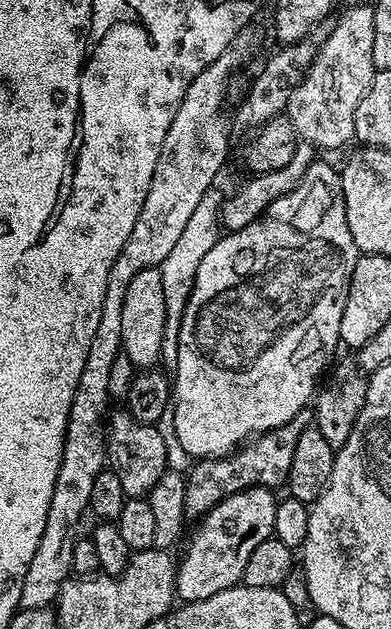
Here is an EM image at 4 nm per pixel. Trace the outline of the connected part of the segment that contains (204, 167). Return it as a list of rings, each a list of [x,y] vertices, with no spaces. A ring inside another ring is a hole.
[[[255,23],[246,25],[233,39],[233,43],[229,43],[229,47],[225,47],[225,51],[221,51],[221,55],[217,55],[217,59],[213,59],[213,63],[209,63],[209,67],[205,67],[205,71],[201,71],[201,75],[197,75],[197,79],[193,79],[193,83],[189,83],[189,91],[185,91],[185,99],[181,99],[181,107],[177,107],[177,115],[173,115],[173,123],[169,123],[169,132],[165,134],[165,143],[161,143],[161,155],[157,159],[157,167],[153,171],[153,179],[149,183],[149,195],[145,195],[145,203],[141,207],[141,215],[137,215],[137,223],[133,223],[133,231],[129,231],[129,239],[125,239],[125,247],[121,247],[121,251],[117,255],[113,267],[109,267],[109,283],[105,283],[105,299],[101,303],[101,320],[97,322],[97,331],[93,335],[93,343],[89,343],[89,355],[85,359],[84,369],[81,370],[81,379],[77,379],[77,391],[73,395],[73,403],[69,407],[69,423],[65,431],[61,467],[57,471],[57,483],[53,487],[53,499],[49,499],[49,515],[45,519],[45,531],[41,531],[41,543],[37,543],[37,555],[33,555],[33,563],[29,563],[29,571],[25,571],[25,579],[21,587],[19,609],[50,606],[58,598],[59,589],[63,585],[63,582],[72,576],[71,564],[73,563],[73,547],[77,540],[75,535],[77,519],[81,519],[81,511],[85,511],[89,507],[89,495],[93,491],[93,479],[97,479],[97,475],[104,469],[105,462],[107,461],[105,418],[109,413],[107,404],[112,400],[109,395],[109,370],[113,367],[113,359],[121,356],[123,347],[121,343],[121,306],[125,304],[125,291],[129,291],[129,283],[133,283],[133,278],[141,275],[141,271],[154,269],[163,264],[164,259],[169,255],[169,251],[173,251],[173,246],[177,244],[177,239],[181,239],[181,231],[185,231],[185,223],[189,223],[189,219],[193,216],[193,211],[197,207],[197,203],[201,203],[201,195],[205,195],[205,191],[209,191],[216,184],[215,173],[221,172],[223,164],[227,161],[227,129],[223,126],[223,104],[227,101],[227,88],[231,85],[231,76],[250,59],[251,53],[258,51],[259,44],[263,41],[263,33],[257,26],[258,24]]]

